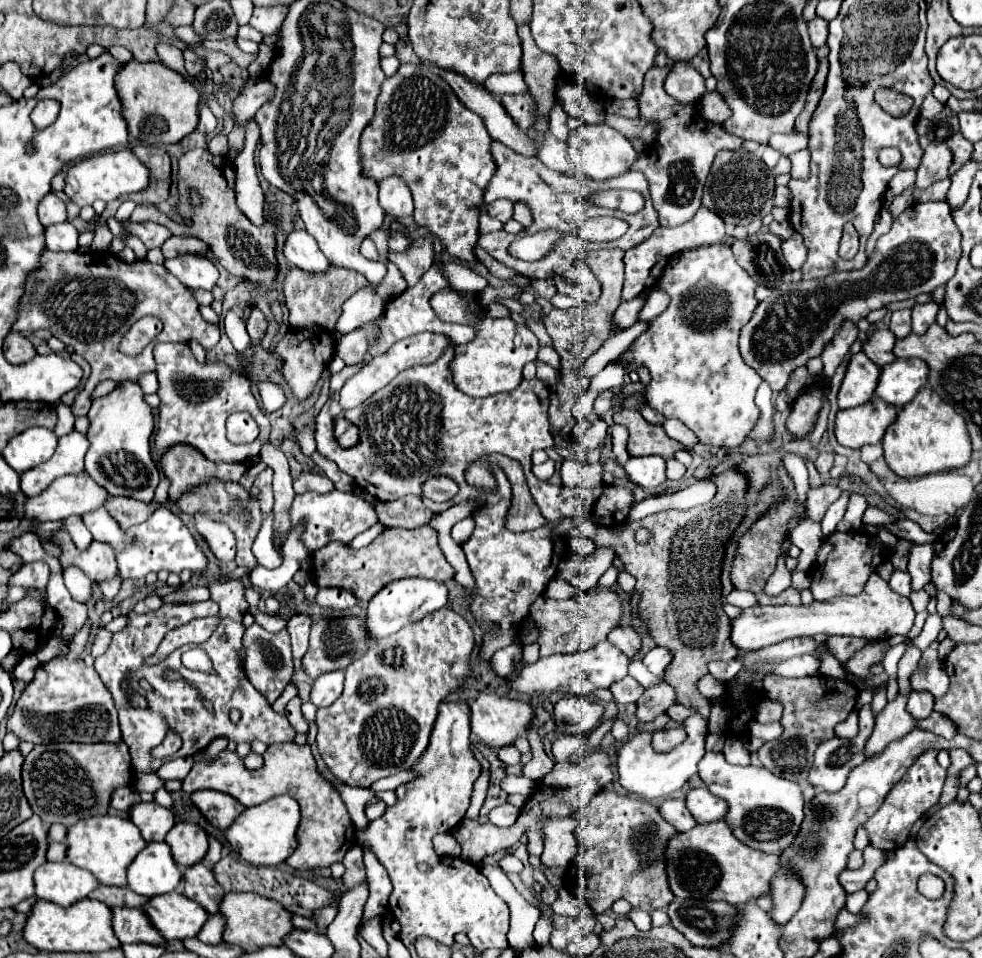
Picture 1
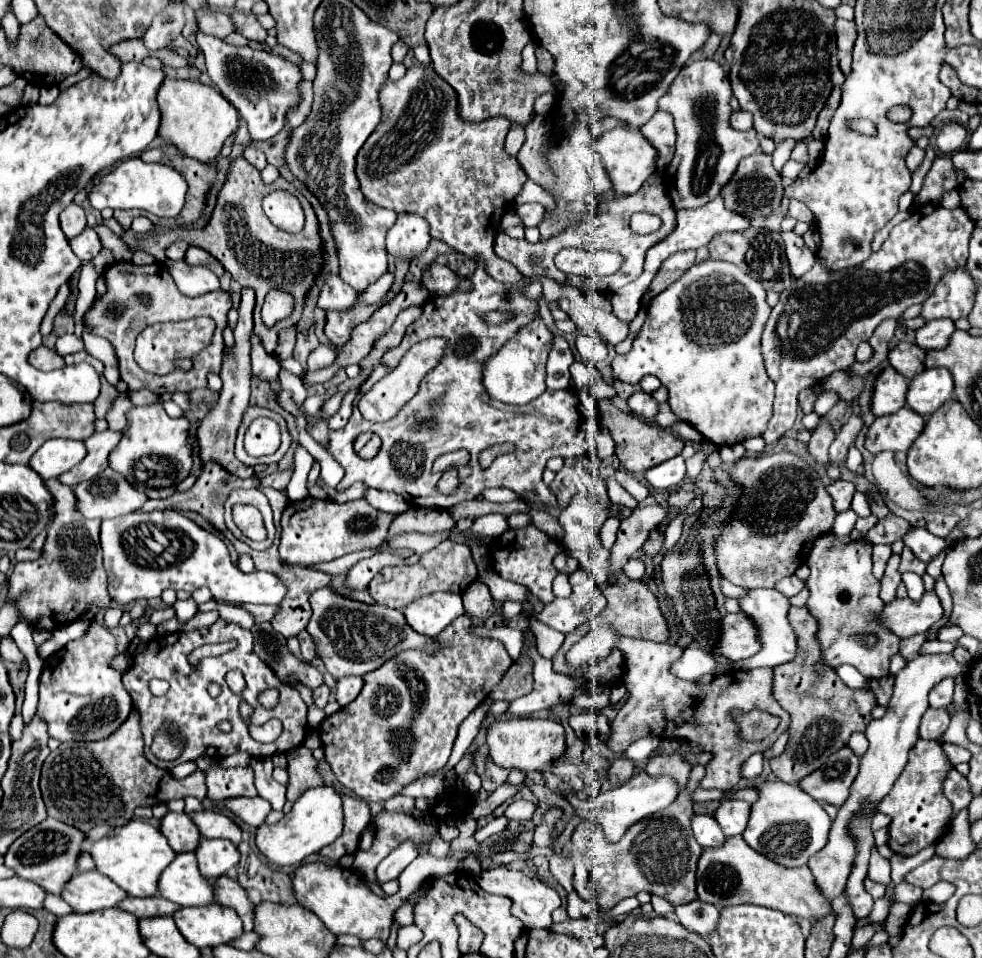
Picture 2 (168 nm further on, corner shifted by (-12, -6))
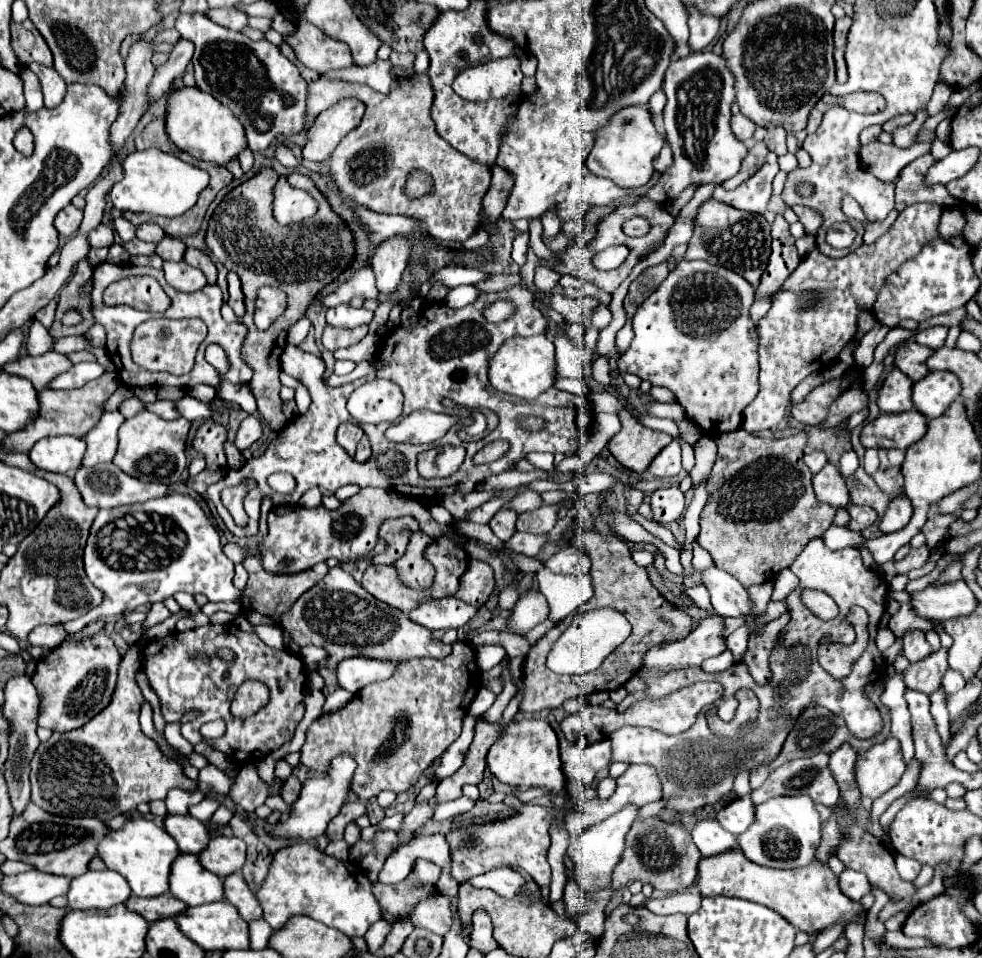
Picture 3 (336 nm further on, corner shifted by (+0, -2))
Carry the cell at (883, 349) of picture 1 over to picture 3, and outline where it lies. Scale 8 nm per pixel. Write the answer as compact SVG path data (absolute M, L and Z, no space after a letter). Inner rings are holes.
M916 341L910 343L902 343L896 349L896 367L906 373L908 377L912 377L912 381L920 381L920 377L926 377L930 371L926 367L926 359L934 353L934 349L918 345Z

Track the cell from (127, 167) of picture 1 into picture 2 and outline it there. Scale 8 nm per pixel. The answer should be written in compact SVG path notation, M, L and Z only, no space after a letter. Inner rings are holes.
M140 157L122 161L112 171L94 177L92 185L86 187L88 203L102 211L104 207L112 209L144 209L158 217L176 217L184 205L186 181L176 169L162 163L144 163Z

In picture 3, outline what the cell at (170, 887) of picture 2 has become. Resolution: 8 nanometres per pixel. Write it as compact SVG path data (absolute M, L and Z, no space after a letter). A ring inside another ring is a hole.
M180 855L172 865L170 893L186 905L204 905L224 899L224 881L206 871L196 855Z

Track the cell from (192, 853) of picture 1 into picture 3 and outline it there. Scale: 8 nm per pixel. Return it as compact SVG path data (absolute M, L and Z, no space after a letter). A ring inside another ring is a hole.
M214 837L212 845L200 853L200 863L204 869L212 871L218 877L228 877L242 869L246 861L246 843L238 837Z

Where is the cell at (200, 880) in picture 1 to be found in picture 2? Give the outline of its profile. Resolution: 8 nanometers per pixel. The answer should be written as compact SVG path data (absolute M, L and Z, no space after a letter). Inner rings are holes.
M222 875L222 877L212 881L212 887L214 887L214 903L234 909L244 923L244 931L252 931L252 909L254 909L254 905L246 899L246 893L238 885L238 881Z

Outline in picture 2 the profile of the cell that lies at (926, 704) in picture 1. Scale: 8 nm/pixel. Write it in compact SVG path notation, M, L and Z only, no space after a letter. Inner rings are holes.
M952 679L940 681L940 685L936 685L928 695L930 707L932 709L946 709L952 703L952 693L954 693L954 681Z

